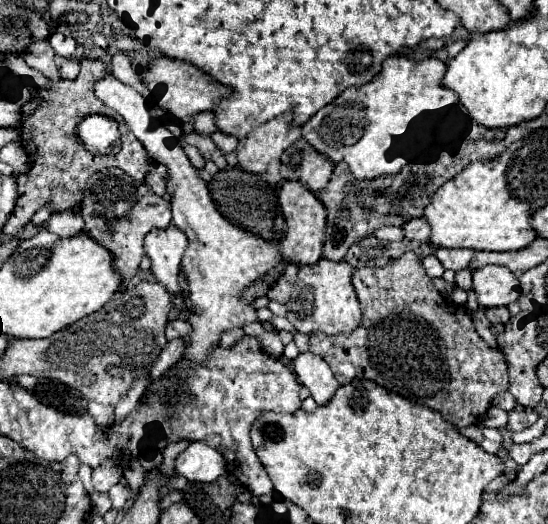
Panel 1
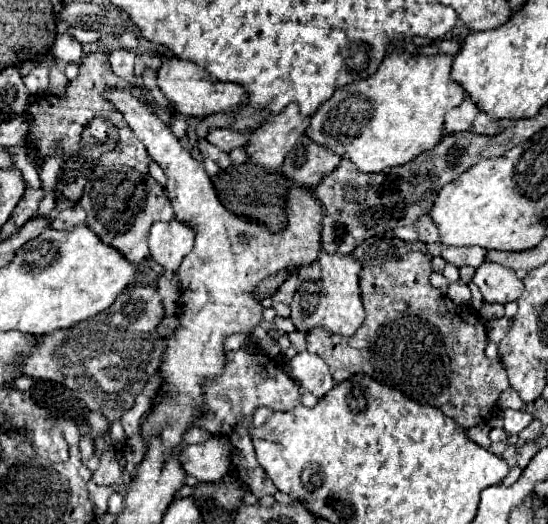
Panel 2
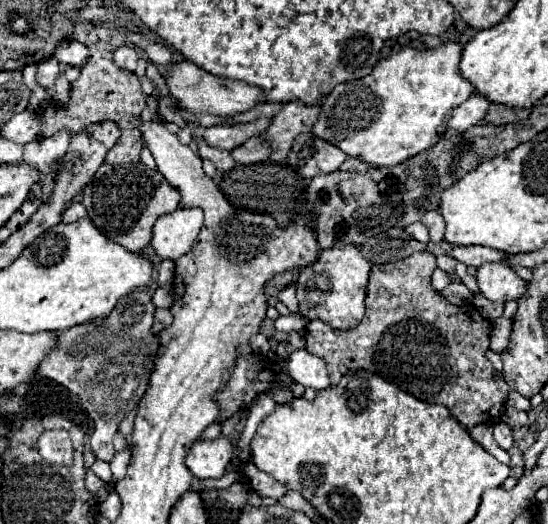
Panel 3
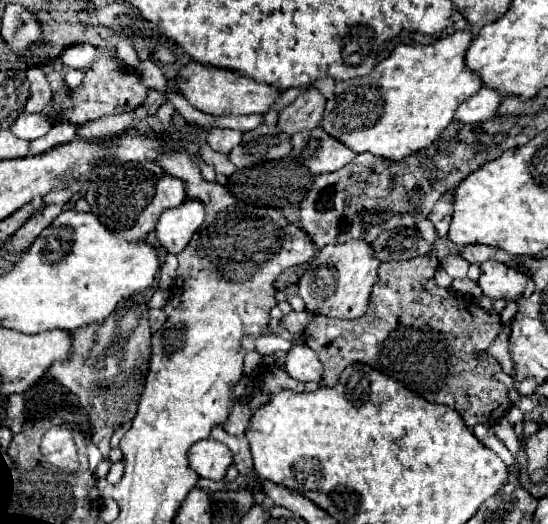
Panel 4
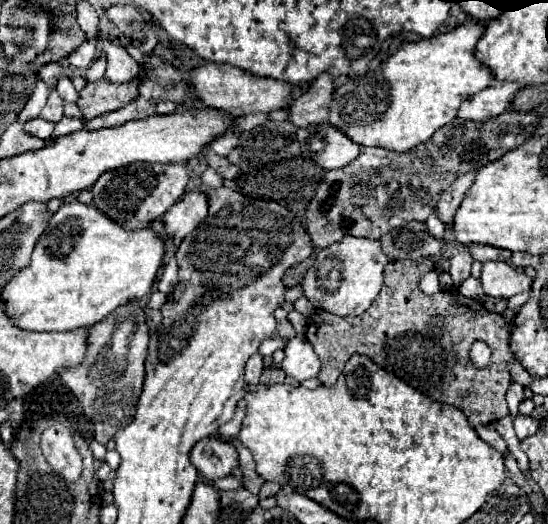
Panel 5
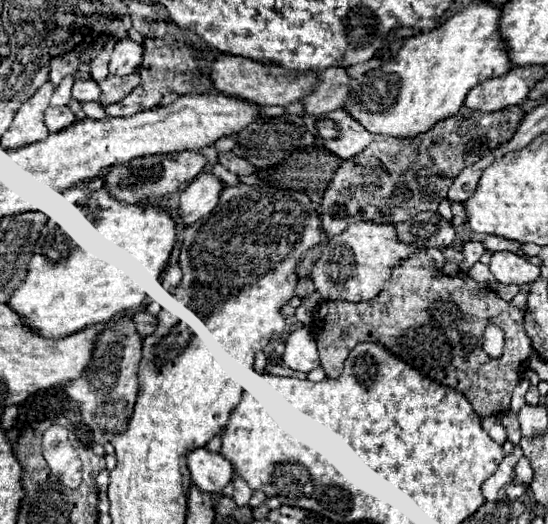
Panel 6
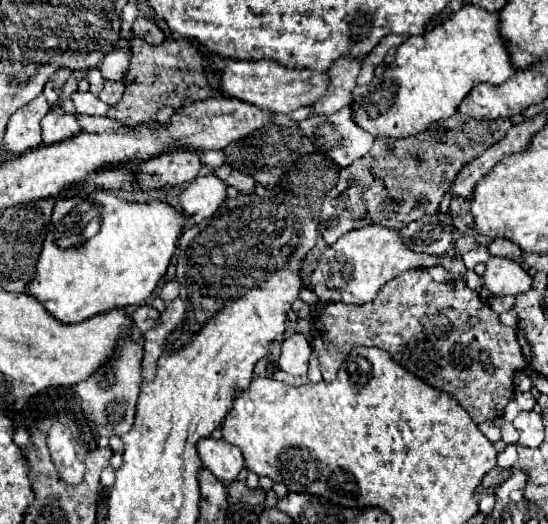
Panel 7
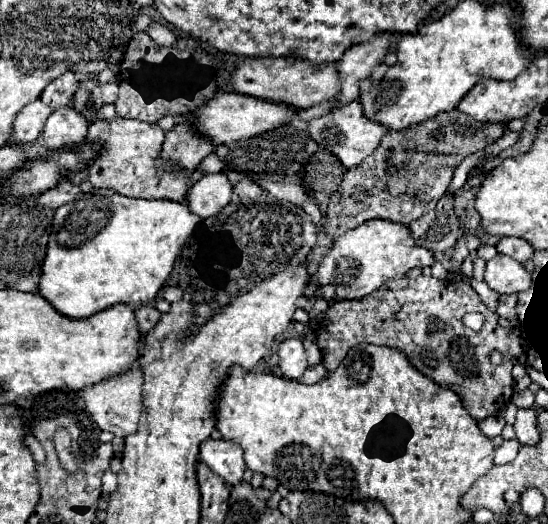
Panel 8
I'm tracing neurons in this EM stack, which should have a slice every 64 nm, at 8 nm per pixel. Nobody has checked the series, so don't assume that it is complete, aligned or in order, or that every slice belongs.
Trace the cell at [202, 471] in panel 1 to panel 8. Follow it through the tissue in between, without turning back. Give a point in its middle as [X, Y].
[225, 457]

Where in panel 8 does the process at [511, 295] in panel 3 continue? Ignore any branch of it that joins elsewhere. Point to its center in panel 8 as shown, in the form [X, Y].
[506, 276]

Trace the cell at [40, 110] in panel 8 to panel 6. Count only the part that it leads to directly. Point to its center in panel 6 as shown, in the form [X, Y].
[30, 126]

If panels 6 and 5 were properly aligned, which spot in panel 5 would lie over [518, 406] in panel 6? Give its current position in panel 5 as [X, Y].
[512, 414]

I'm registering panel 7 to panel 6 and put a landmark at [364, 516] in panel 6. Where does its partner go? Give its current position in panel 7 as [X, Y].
[370, 508]

